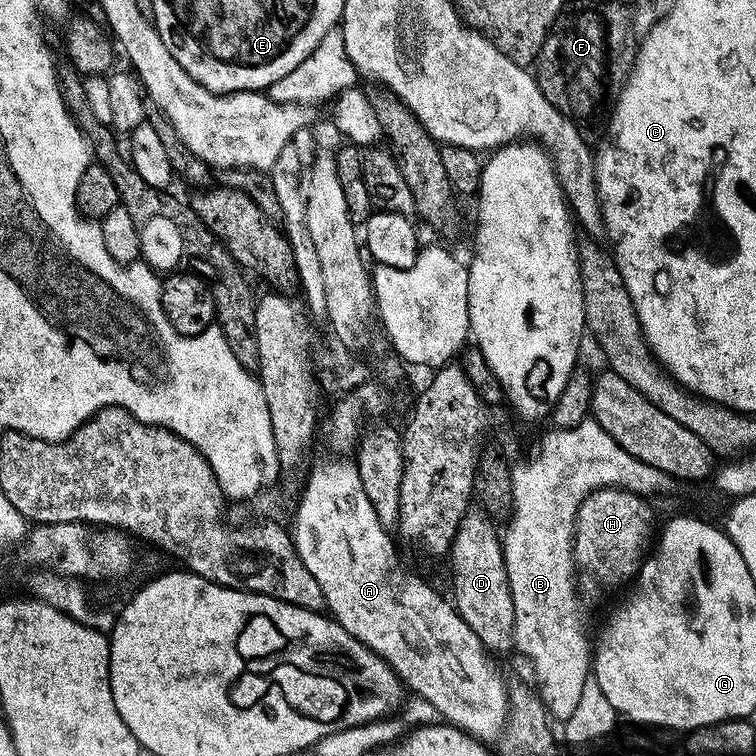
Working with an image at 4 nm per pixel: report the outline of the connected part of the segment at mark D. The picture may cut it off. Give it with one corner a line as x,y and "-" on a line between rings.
479,510
464,515
452,540
452,593
456,613
470,626
478,642
489,653
512,652
514,638
514,598
506,574
504,545
497,525

